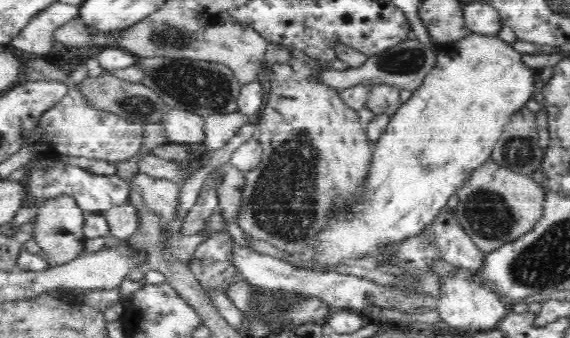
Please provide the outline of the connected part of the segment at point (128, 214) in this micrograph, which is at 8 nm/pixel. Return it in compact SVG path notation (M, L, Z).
M130 202L109 208L104 212L110 227L110 235L127 241L141 227L139 210Z

